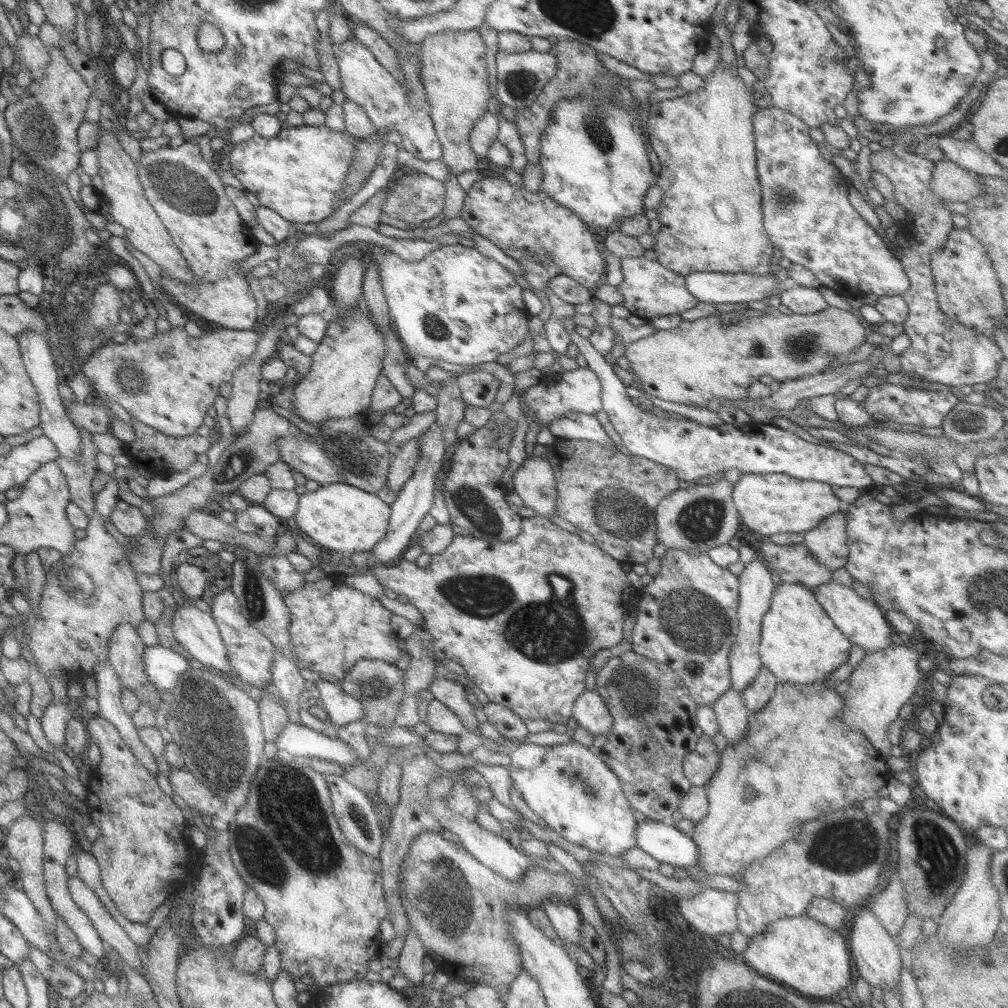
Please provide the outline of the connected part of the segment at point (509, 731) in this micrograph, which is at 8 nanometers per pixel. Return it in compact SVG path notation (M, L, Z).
M487 703L482 707L486 721L497 730L497 732L507 738L507 740L521 740L527 736L527 729L518 716L515 716L508 708L498 704Z

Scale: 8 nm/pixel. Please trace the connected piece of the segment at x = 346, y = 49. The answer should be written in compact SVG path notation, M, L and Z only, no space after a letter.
M353 35L343 42L332 44L331 51L338 66L340 90L345 100L357 103L363 109L374 126L375 133L397 132L402 140L399 147L419 160L435 160L441 156L442 150L428 111L423 107L410 107L399 83Z

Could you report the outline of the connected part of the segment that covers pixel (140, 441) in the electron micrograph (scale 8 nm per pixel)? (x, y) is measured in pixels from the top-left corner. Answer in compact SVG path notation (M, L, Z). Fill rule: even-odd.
M131 418L131 426L135 440L123 443L122 460L132 466L138 466L150 472L151 477L167 478L176 472L183 472L190 464L193 464L197 454L203 454L209 450L211 440L209 437L198 435L196 432L189 436L173 438L165 436L146 424L139 423Z

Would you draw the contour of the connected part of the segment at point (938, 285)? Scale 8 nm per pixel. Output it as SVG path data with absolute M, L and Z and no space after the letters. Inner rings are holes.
M951 229L944 245L930 256L929 269L938 308L945 317L994 341L995 327L1005 324L1005 308L991 263L968 229Z

